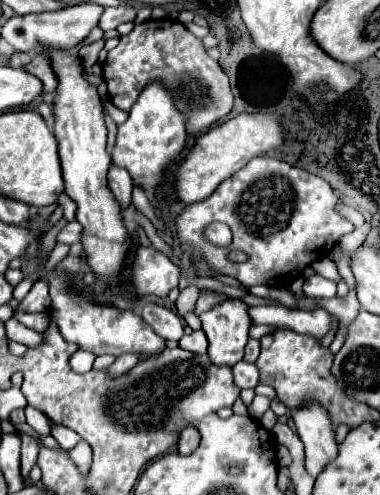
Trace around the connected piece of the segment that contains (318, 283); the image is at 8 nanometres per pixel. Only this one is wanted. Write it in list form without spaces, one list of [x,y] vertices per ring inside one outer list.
[[[313,274],[305,280],[303,284],[303,292],[305,296],[309,298],[333,298],[335,296],[335,282],[319,276],[319,274]]]

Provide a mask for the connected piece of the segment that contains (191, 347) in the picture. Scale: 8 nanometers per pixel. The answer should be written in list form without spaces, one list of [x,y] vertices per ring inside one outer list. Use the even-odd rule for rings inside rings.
[[[195,330],[191,334],[185,334],[179,340],[179,348],[195,352],[195,354],[205,354],[207,352],[207,336],[203,330]]]

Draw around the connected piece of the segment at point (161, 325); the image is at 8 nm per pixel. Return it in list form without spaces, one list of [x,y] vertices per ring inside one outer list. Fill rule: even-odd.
[[[147,304],[141,312],[143,320],[165,340],[179,340],[183,336],[183,322],[181,318],[165,306]]]

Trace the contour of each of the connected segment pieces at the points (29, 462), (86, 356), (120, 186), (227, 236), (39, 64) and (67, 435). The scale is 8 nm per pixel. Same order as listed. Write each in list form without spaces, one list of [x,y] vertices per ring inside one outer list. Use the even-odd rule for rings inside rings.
[[[21,434],[21,476],[29,478],[31,468],[37,462],[37,452],[39,452],[39,442],[27,434]]]
[[[77,350],[77,352],[73,352],[73,354],[71,354],[69,364],[71,364],[71,368],[73,368],[75,372],[85,374],[85,372],[89,372],[89,370],[91,370],[93,360],[95,360],[95,354],[85,352],[85,350]]]
[[[111,166],[109,170],[109,188],[115,196],[115,200],[119,202],[121,210],[125,210],[129,204],[131,204],[131,190],[133,190],[133,180],[129,176],[129,172],[125,168],[117,168],[117,166]]]
[[[212,223],[204,230],[205,238],[217,246],[229,246],[232,241],[230,228],[223,223]]]
[[[37,54],[31,58],[31,62],[25,66],[25,70],[33,76],[37,76],[43,82],[43,92],[53,92],[57,88],[57,78],[51,70],[51,64],[47,60],[47,56]]]
[[[51,426],[51,436],[59,442],[59,446],[63,448],[63,450],[71,450],[71,448],[75,448],[77,446],[77,442],[81,440],[81,436],[77,434],[77,432],[73,432],[73,430],[69,430],[69,428],[65,428],[65,426]]]

